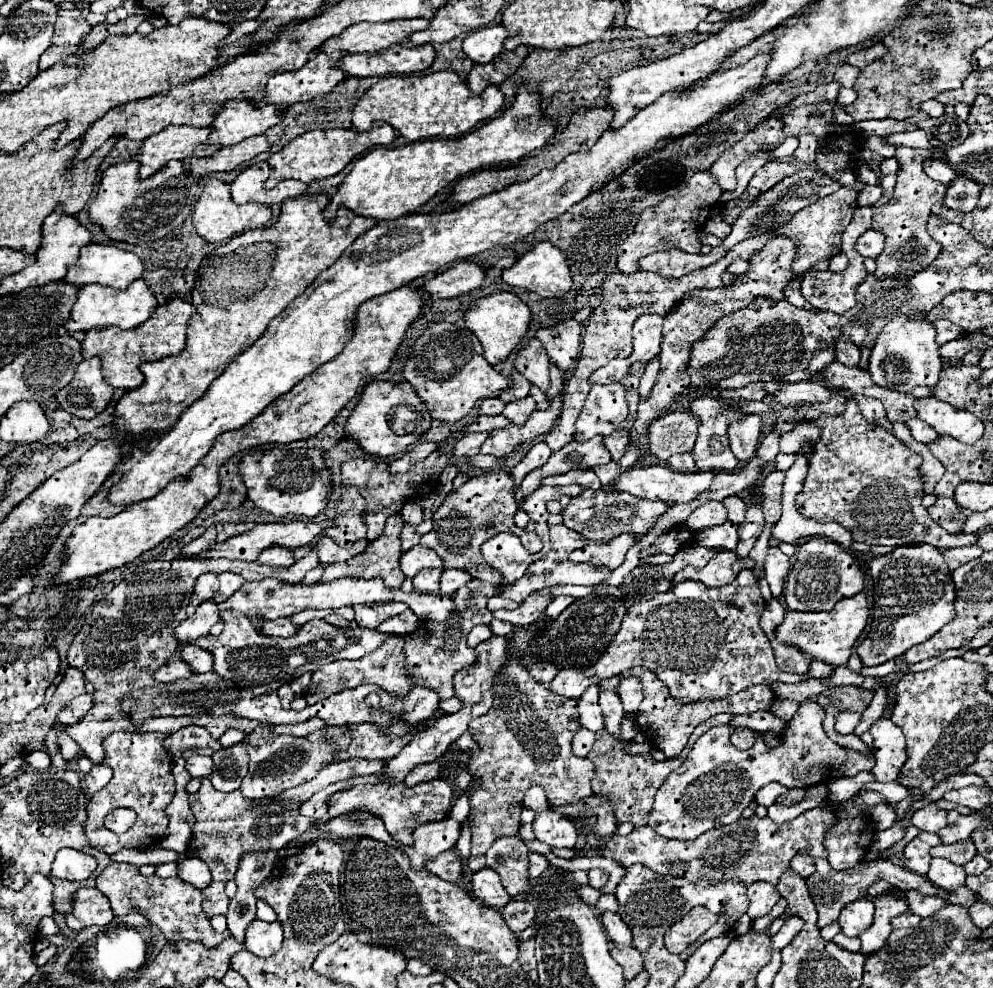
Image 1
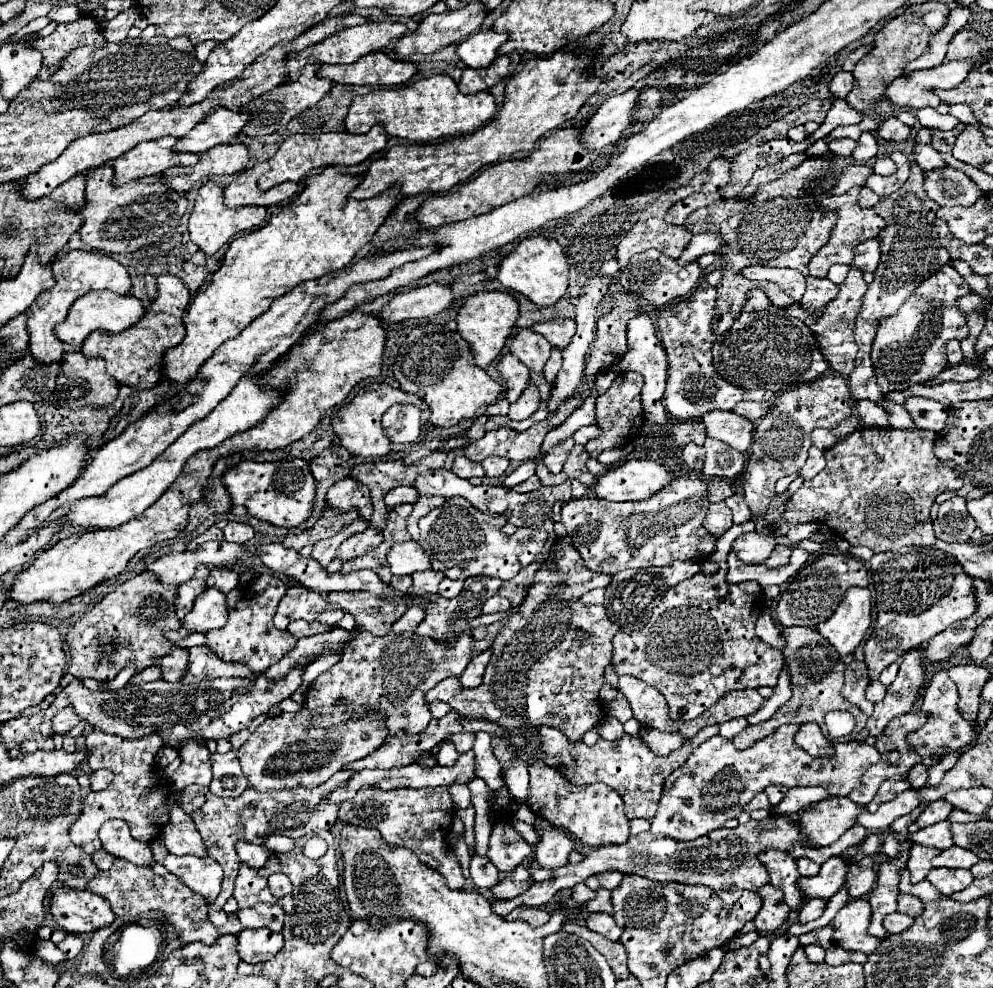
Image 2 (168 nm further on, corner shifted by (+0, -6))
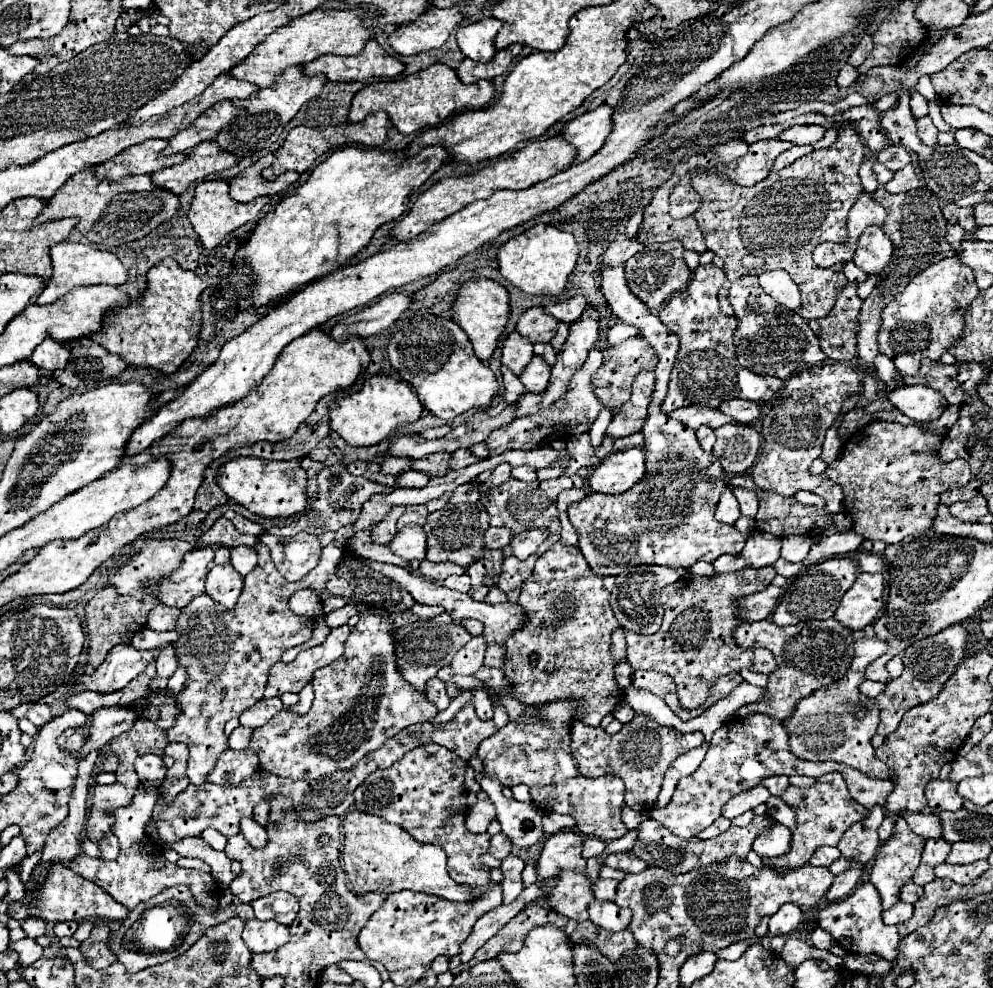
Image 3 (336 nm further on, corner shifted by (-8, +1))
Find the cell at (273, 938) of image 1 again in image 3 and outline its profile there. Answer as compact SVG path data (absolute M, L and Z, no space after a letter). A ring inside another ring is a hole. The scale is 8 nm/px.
M248 920L242 932L242 940L252 954L256 952L274 952L290 940L290 932L284 924L278 922L262 922L262 920Z

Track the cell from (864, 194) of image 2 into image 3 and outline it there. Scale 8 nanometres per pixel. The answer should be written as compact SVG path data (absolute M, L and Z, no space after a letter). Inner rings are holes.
M862 164L860 166L860 180L862 180L862 186L864 186L864 190L868 192L868 194L872 194L872 192L876 192L878 190L878 180L876 180L876 174L872 172L872 166L870 164Z

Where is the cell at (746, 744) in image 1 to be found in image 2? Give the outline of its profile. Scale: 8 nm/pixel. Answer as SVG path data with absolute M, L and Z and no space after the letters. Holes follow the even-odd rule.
M786 627L782 631L782 637L786 641L786 647L784 647L784 665L788 665L788 669L790 669L792 697L788 699L788 705L782 705L768 721L760 723L760 725L746 725L734 737L734 745L738 749L746 749L752 743L772 735L784 723L816 721L822 729L826 729L824 715L830 713L830 711L850 711L854 715L856 727L854 727L854 731L850 733L848 739L856 739L860 729L864 729L868 717L856 705L848 703L840 695L840 689L844 685L844 667L846 665L842 663L842 659L836 653L836 649L832 649L832 645L828 645L828 641L824 641L824 637L820 637L820 633L816 633L816 629L812 629L812 627Z

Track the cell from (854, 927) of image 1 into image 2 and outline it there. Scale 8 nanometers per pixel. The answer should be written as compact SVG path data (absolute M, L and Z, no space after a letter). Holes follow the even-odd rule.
M850 899L832 919L834 943L846 951L862 951L866 955L874 953L882 943L878 937L868 935L870 925L870 905L866 899Z

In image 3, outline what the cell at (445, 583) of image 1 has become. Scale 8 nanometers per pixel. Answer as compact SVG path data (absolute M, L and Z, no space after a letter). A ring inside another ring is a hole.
M468 574L450 576L448 580L444 580L444 586L452 588L452 590L458 590L458 592L468 592L470 590L470 578L468 578Z

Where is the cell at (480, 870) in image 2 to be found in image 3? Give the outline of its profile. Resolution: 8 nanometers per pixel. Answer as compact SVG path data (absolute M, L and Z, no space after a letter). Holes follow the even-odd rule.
M496 834L490 838L490 850L488 850L494 858L506 858L512 852L512 844L508 842L508 838L504 838L504 834Z

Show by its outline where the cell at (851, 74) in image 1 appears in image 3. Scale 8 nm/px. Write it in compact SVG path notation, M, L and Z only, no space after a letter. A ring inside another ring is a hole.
M844 64L842 70L838 72L836 82L838 82L838 86L848 88L848 86L854 86L854 84L856 84L858 76L860 76L860 74L858 74L858 68L854 68L854 66L850 66L850 64Z

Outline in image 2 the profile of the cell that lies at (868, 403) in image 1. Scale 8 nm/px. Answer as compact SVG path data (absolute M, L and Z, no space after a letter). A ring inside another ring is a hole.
M912 163L912 173L904 183L904 187L900 187L898 193L882 197L876 205L876 213L886 221L886 227L884 231L878 233L878 241L882 245L880 265L874 273L874 281L868 285L868 291L862 297L862 309L856 317L856 327L854 327L854 341L860 347L860 351L856 353L854 371L848 375L848 385L856 401L870 399L876 403L882 397L870 361L870 347L876 335L878 321L886 315L896 313L900 305L906 301L908 293L912 293L912 289L916 289L920 281L928 279L932 273L936 273L936 269L940 269L950 261L948 251L940 245L936 235L936 227L934 227L936 209L938 205L932 199L928 199L924 191L922 169L916 163Z

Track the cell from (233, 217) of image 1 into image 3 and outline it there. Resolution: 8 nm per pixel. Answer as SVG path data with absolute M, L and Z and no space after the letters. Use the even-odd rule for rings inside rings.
M204 180L204 182L198 184L198 188L194 192L194 200L192 200L190 210L188 210L188 220L194 226L194 230L198 232L202 246L210 250L210 248L218 246L236 228L244 226L250 220L258 220L262 208L268 204L268 200L270 198L260 196L260 198L252 200L250 204L240 204L240 202L230 198L228 182L224 182L224 180Z

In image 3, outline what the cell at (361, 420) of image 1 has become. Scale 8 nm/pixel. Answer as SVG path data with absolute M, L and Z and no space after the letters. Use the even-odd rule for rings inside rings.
M370 376L358 394L338 398L330 406L330 426L332 430L344 438L352 446L376 446L382 440L396 434L400 424L406 424L408 420L418 420L422 416L420 412L422 402L418 400L418 394L414 386L408 386L400 376Z

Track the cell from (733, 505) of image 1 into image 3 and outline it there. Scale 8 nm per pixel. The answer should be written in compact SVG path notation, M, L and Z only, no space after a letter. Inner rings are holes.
M734 488L732 490L736 500L740 502L740 512L742 516L756 516L758 512L758 498L754 490L746 490L746 488Z

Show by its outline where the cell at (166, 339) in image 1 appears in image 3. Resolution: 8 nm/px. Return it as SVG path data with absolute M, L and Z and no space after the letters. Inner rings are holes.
M166 258L150 268L146 292L122 310L116 310L116 314L106 316L102 330L92 334L90 338L112 354L118 354L128 364L152 368L164 374L174 374L196 348L202 326L202 314L198 304L200 294L206 286L206 280L202 280L194 272L180 268L176 260Z

